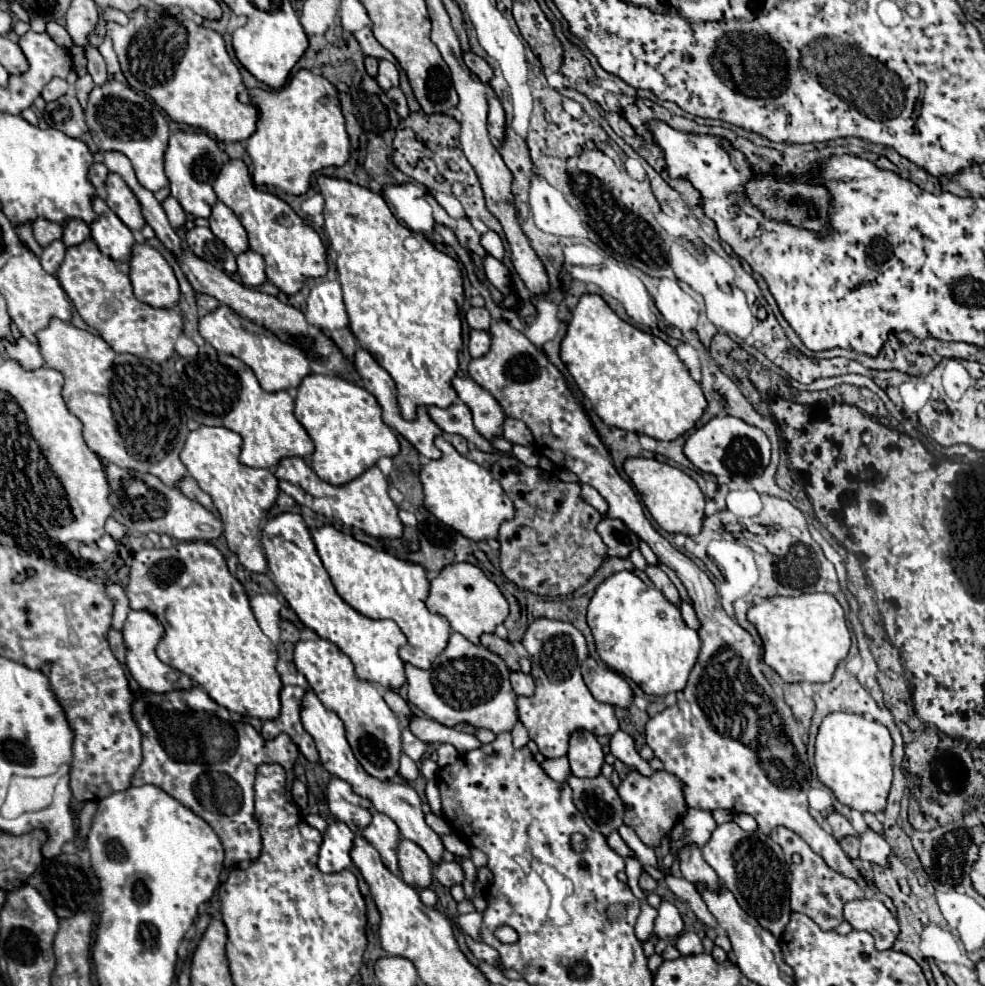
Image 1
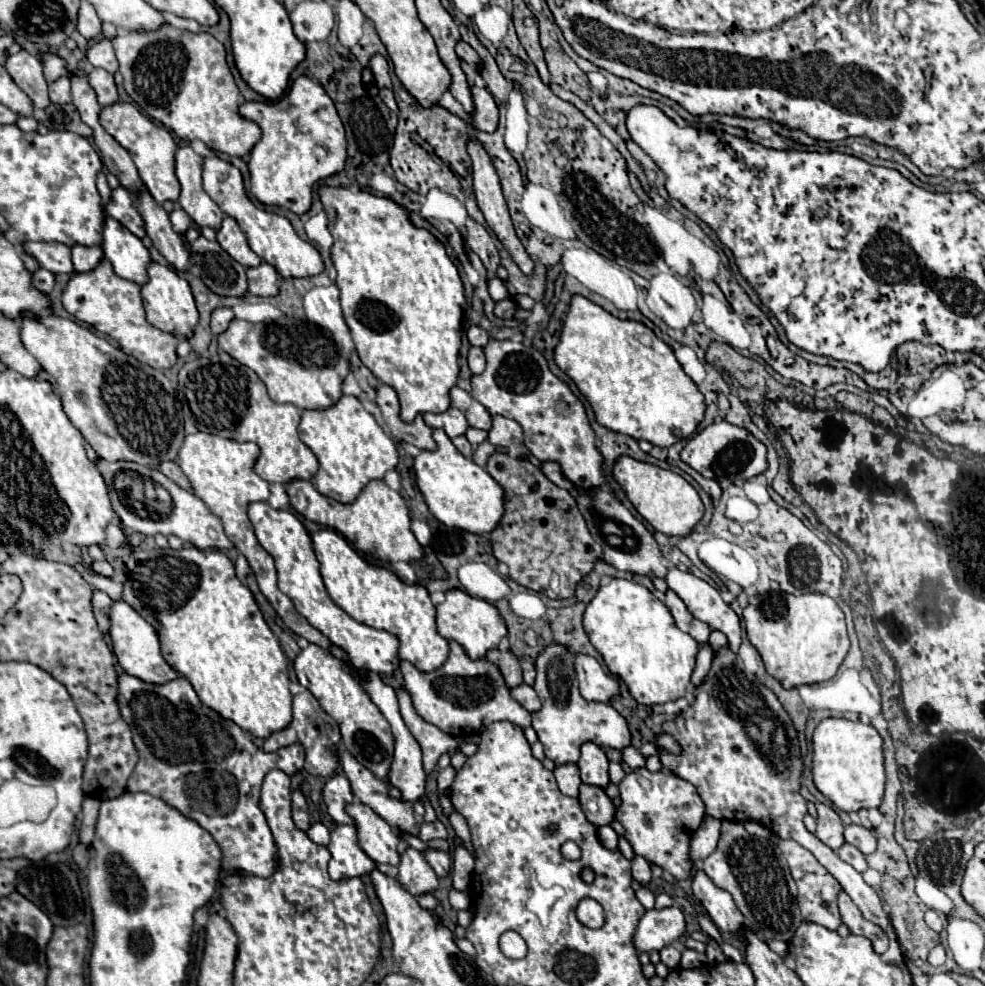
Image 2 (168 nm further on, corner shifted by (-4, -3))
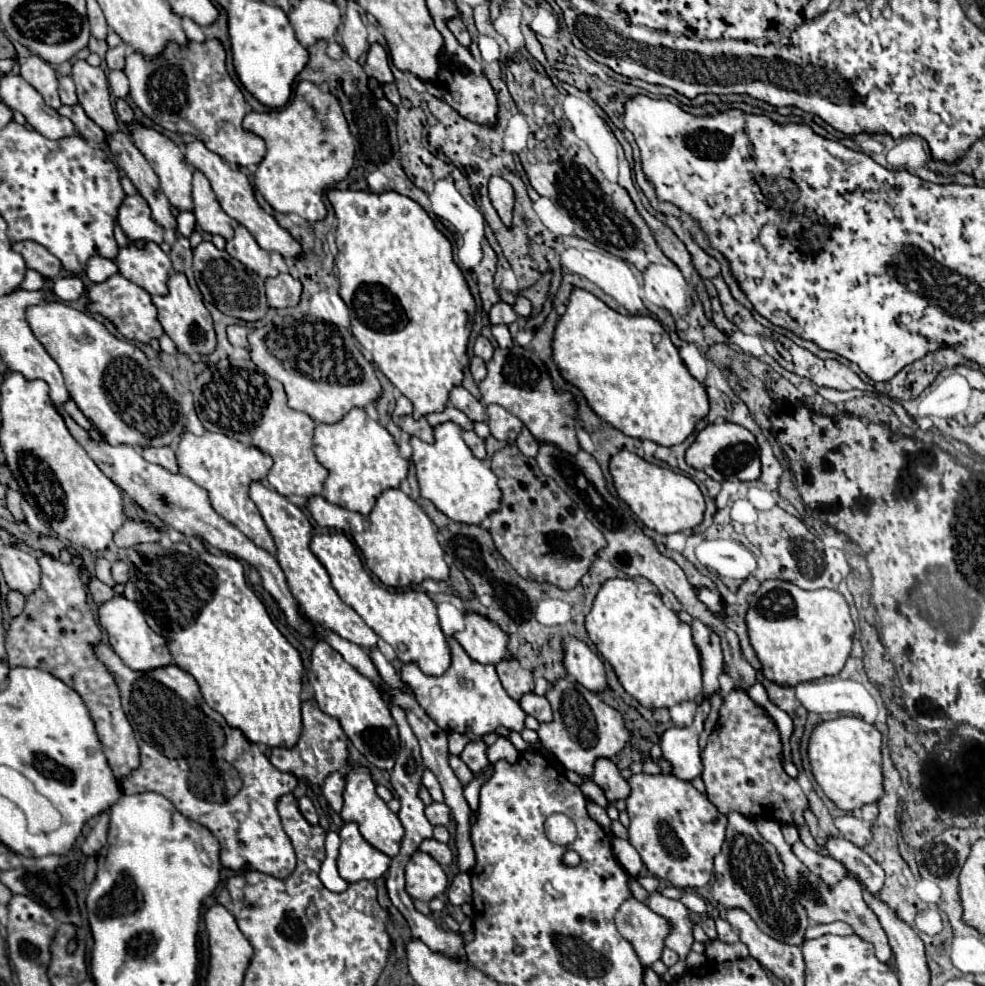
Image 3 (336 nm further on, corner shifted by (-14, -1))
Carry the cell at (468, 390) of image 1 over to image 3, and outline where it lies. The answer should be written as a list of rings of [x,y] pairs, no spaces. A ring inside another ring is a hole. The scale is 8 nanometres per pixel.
[[[457,386],[457,388],[451,392],[449,402],[451,402],[451,406],[459,408],[461,412],[465,412],[465,414],[467,414],[471,420],[475,420],[475,422],[487,422],[487,420],[489,420],[489,418],[487,418],[487,408],[485,408],[469,390],[465,390],[463,386]]]

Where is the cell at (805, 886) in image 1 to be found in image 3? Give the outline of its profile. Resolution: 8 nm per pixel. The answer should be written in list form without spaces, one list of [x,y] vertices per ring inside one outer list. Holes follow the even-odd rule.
[[[799,840],[797,844],[793,844],[791,848],[793,848],[793,854],[795,854],[815,876],[819,876],[819,878],[825,882],[827,888],[833,888],[837,882],[841,882],[841,880],[847,876],[847,870],[845,870],[845,866],[843,866],[841,862],[809,850],[801,840]]]

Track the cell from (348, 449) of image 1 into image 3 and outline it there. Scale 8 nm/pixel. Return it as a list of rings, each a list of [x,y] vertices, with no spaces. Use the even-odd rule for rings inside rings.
[[[353,408],[335,424],[317,424],[313,450],[317,460],[329,470],[323,484],[323,496],[329,502],[359,514],[369,514],[385,488],[397,488],[399,482],[407,478],[409,462],[399,454],[393,436],[363,408]]]

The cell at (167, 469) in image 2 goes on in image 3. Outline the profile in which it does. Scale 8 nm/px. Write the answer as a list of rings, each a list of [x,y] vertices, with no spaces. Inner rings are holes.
[[[163,446],[163,448],[155,448],[155,450],[141,450],[143,458],[151,464],[159,464],[163,468],[167,468],[169,472],[177,474],[179,472],[179,466],[177,466],[177,460],[175,460],[175,452],[169,448],[169,446]]]

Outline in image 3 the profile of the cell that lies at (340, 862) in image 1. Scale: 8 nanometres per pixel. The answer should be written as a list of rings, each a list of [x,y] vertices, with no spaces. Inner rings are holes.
[[[349,822],[341,828],[341,848],[337,858],[339,876],[345,882],[359,882],[359,880],[377,880],[381,878],[391,858],[383,852],[375,850],[359,832],[355,822]]]

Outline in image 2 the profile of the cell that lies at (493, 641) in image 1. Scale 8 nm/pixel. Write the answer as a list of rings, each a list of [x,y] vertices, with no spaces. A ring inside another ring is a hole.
[[[489,650],[485,654],[485,658],[491,664],[497,664],[499,672],[505,676],[505,684],[509,684],[509,688],[515,688],[523,682],[523,674],[521,674],[521,666],[519,660],[511,654],[511,652],[501,652],[501,650]]]

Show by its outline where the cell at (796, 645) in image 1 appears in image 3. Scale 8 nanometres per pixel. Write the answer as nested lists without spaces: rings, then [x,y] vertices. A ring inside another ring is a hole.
[[[767,580],[753,596],[749,596],[749,610],[745,620],[747,620],[751,646],[755,648],[763,664],[765,678],[769,678],[779,686],[797,686],[801,682],[817,680],[821,676],[835,676],[843,670],[845,660],[851,654],[855,624],[851,620],[847,600],[833,590],[809,592],[785,580]]]

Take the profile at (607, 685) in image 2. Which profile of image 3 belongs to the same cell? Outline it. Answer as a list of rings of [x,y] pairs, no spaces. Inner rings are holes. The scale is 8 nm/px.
[[[569,638],[563,644],[563,650],[565,650],[563,662],[565,662],[565,670],[569,676],[573,676],[577,682],[581,682],[587,690],[595,694],[609,688],[605,664],[595,652],[591,652],[591,648],[585,642],[577,638]]]

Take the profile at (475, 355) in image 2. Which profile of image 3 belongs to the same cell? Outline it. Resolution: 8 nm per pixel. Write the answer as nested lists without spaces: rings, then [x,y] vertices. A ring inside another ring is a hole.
[[[475,356],[475,358],[471,358],[471,374],[473,374],[473,378],[475,378],[475,382],[481,382],[483,378],[485,378],[485,374],[487,374],[487,364],[485,364],[485,360],[483,358],[479,358],[479,356]]]

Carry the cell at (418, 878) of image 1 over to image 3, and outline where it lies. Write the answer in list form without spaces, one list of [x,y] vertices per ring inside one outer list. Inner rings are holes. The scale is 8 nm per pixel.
[[[417,850],[407,868],[405,868],[405,878],[407,878],[407,892],[411,898],[429,902],[435,896],[441,896],[447,890],[447,876],[439,862],[435,862],[429,854],[423,854]]]

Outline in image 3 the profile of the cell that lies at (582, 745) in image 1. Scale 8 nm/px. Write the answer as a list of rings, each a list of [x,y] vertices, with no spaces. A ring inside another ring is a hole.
[[[597,758],[593,770],[593,782],[607,794],[609,802],[629,796],[629,784],[621,776],[619,768],[609,758]]]

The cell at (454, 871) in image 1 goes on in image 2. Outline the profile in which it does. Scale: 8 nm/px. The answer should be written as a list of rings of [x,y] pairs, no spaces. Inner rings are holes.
[[[423,850],[423,858],[431,864],[431,868],[435,870],[435,874],[439,878],[449,874],[449,870],[451,870],[451,856],[447,852],[441,852],[441,850]]]

